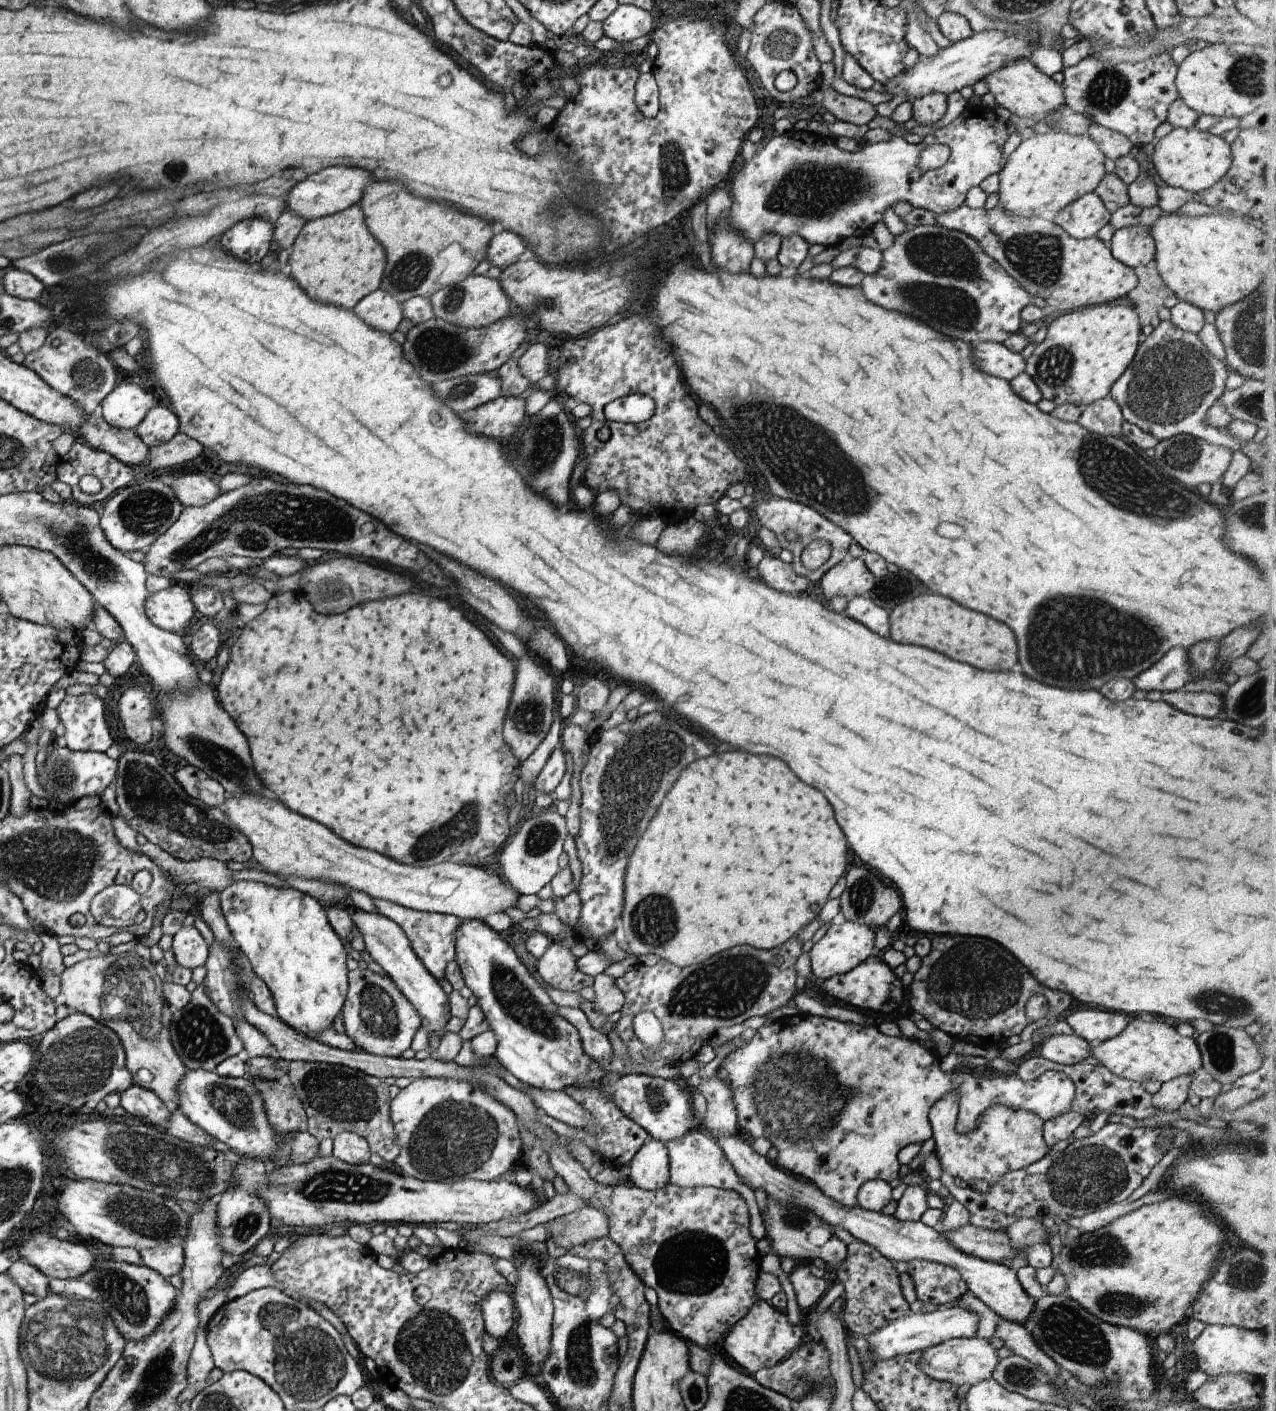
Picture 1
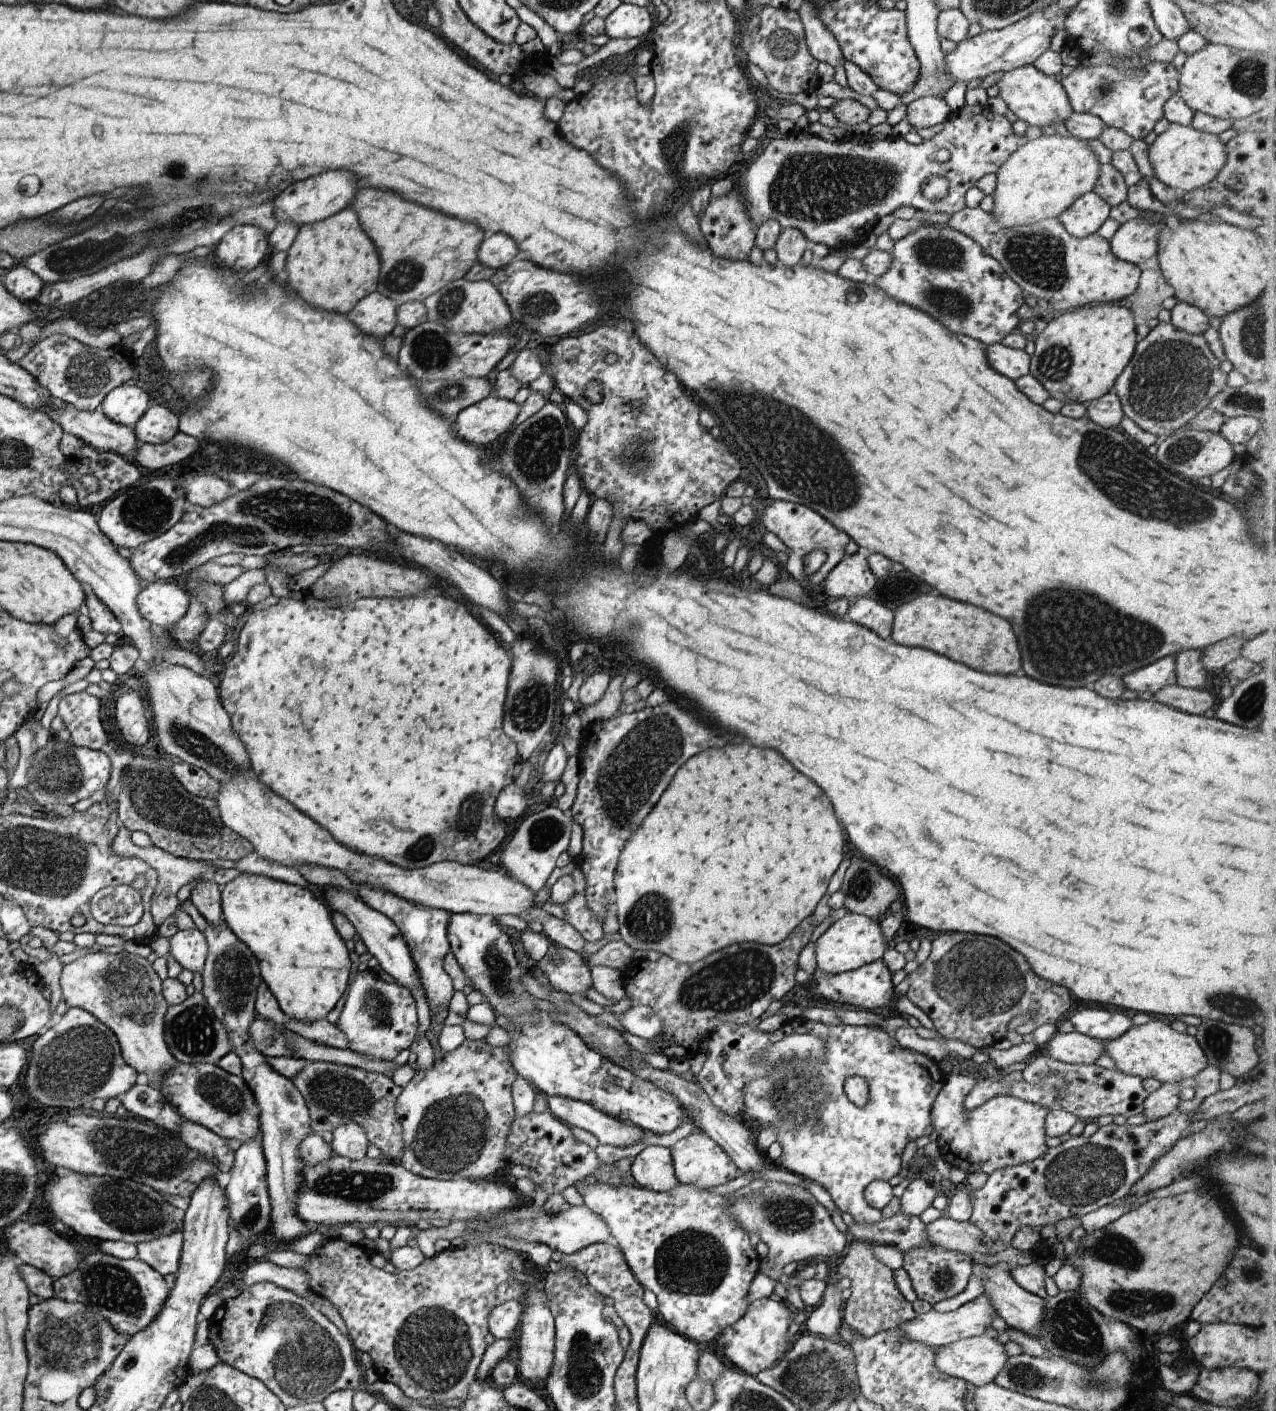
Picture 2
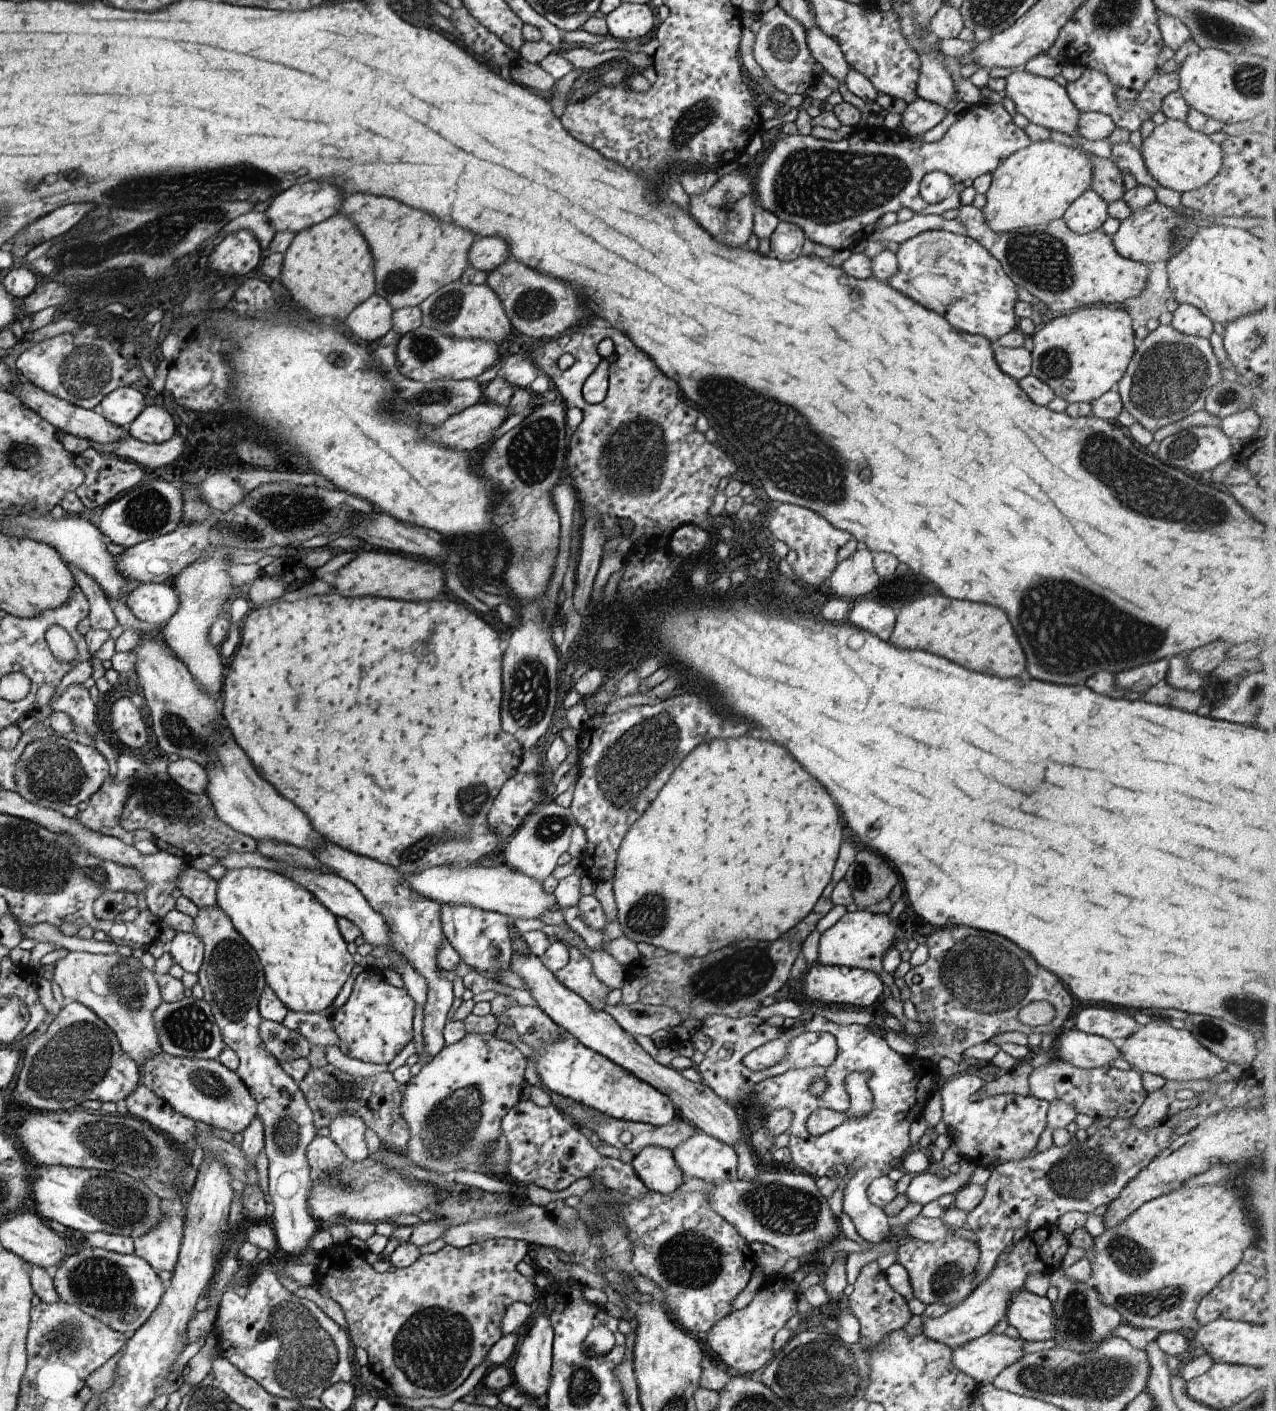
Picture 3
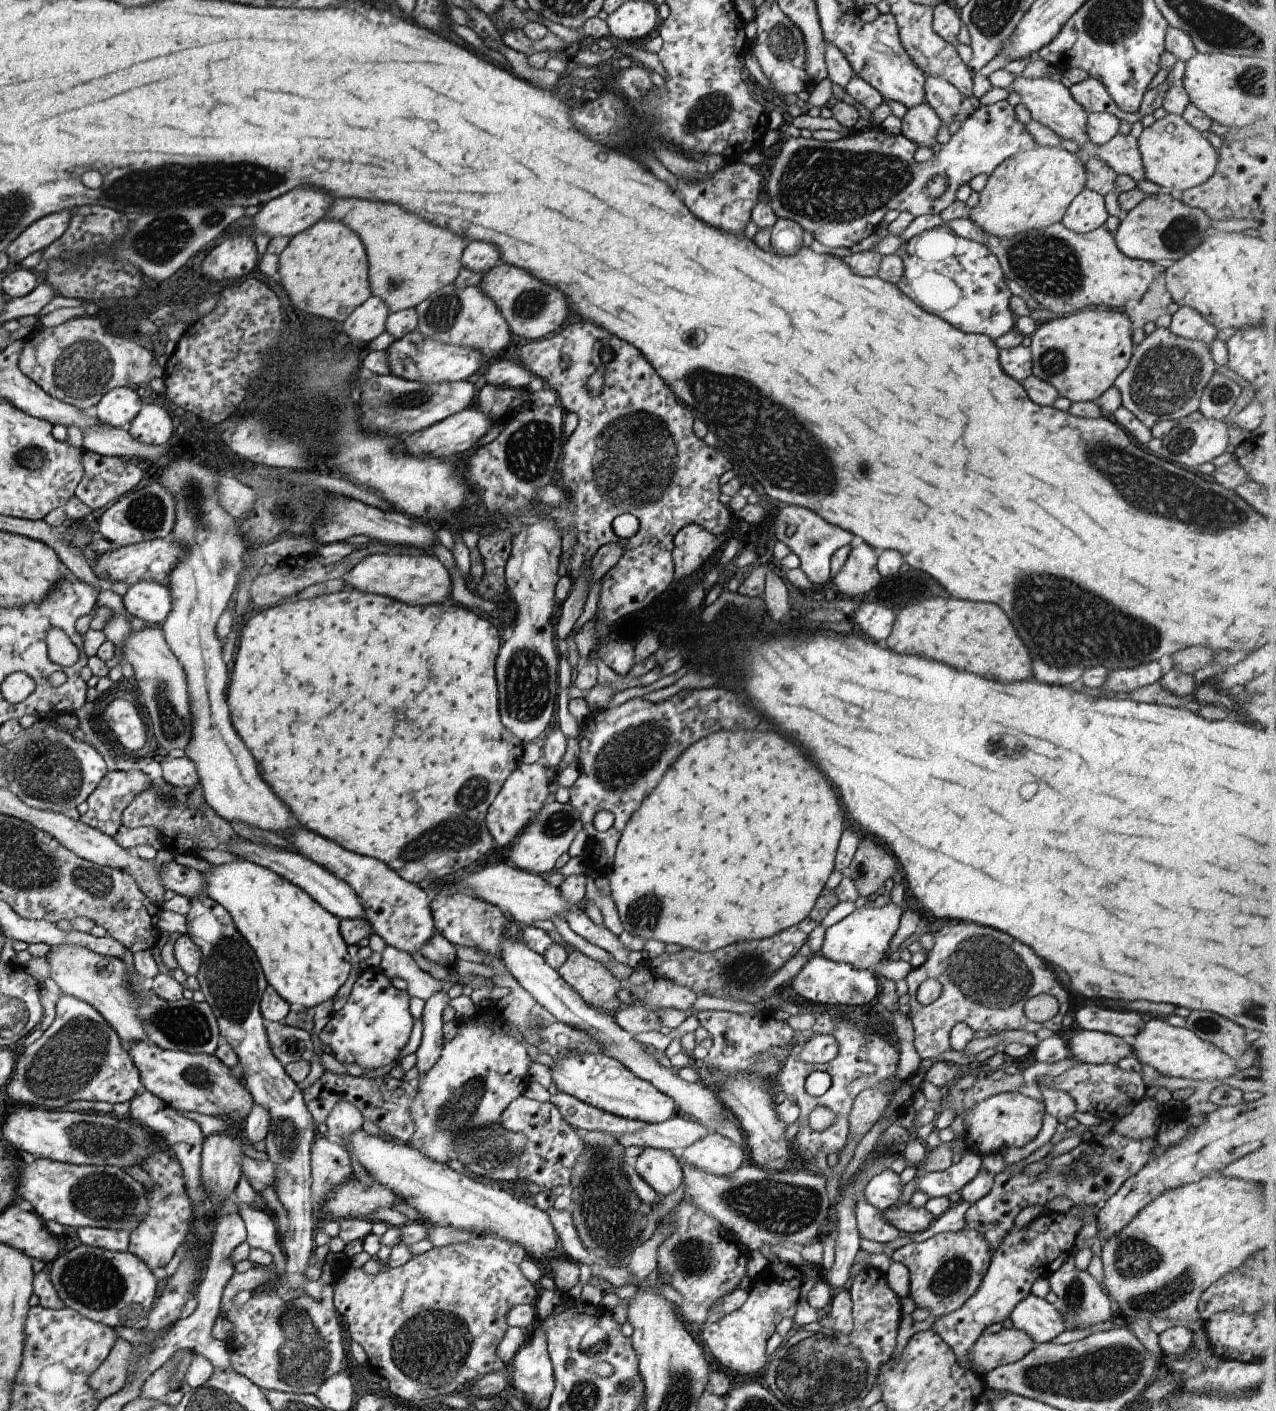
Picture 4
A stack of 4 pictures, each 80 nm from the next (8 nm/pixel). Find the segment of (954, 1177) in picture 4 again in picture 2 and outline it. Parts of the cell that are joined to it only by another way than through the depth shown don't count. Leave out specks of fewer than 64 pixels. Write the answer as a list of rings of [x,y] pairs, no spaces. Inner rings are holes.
[[[916,1178],[901,1196],[901,1212],[919,1217],[928,1208],[936,1196],[945,1190],[942,1186],[935,1186],[933,1181]]]

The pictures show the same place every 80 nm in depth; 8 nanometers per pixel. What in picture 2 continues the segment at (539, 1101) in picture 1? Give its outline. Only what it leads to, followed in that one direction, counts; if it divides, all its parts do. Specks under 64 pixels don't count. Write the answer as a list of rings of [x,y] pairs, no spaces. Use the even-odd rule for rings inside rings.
[[[547,1095],[549,1111],[570,1127],[584,1128],[598,1138],[600,1143],[612,1146],[632,1146],[644,1140],[646,1129],[634,1123],[623,1123],[582,1101],[558,1095]]]

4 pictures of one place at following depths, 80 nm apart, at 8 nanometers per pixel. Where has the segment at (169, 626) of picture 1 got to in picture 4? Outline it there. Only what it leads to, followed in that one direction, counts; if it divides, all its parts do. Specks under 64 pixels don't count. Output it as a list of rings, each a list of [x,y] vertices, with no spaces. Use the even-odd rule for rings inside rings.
[[[146,581],[130,585],[122,601],[126,611],[148,625],[162,624],[172,610],[172,594],[165,583]]]

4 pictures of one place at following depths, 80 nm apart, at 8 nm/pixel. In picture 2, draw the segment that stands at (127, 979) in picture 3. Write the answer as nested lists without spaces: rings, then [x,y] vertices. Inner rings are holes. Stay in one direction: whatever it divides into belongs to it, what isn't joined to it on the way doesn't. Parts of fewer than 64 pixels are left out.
[[[96,950],[63,965],[59,978],[59,985],[66,1003],[70,1007],[86,1009],[108,1025],[118,1037],[119,1044],[122,1046],[122,1055],[127,1063],[132,1065],[132,1068],[142,1070],[148,1077],[148,1084],[155,1088],[161,1087],[163,1072],[178,1062],[166,1038],[169,1027],[166,1020],[168,1020],[169,1010],[172,1009],[173,1004],[168,1004],[167,997],[164,996],[163,982],[164,976],[156,972],[156,964],[150,964],[144,956],[128,952],[108,954],[102,950]]]

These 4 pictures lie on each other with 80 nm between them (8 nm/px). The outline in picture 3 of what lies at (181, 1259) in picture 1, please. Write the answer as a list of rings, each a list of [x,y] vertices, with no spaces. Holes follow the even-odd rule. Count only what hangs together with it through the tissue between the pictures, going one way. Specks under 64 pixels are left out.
[[[175,1191],[181,1198],[162,1201],[163,1222],[159,1226],[152,1227],[151,1231],[139,1239],[133,1240],[134,1254],[159,1271],[175,1270],[174,1264],[179,1261],[178,1248],[180,1242],[183,1242],[186,1206],[182,1192]]]

